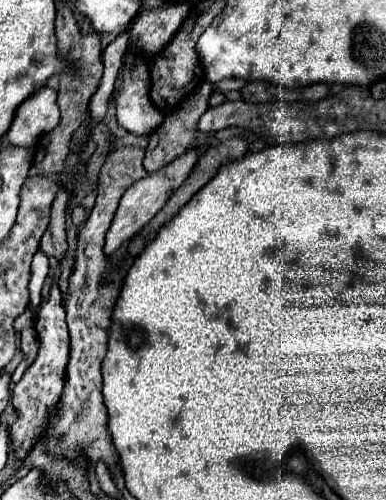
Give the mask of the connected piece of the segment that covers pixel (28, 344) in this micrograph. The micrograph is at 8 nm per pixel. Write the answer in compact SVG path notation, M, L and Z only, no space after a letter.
M25 328L21 332L21 352L25 354L27 366L33 364L33 358L37 356L37 348L39 348L39 340L37 340L35 330L33 328Z

